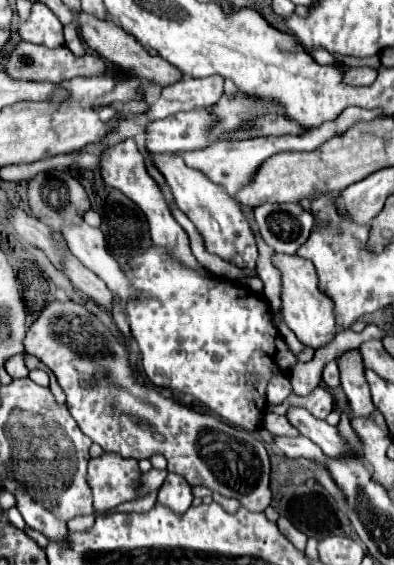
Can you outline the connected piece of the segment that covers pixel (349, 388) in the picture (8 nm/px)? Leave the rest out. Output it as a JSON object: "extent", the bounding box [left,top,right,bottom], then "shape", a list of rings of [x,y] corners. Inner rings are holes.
{"extent":[338,349,376,417],"shape":[[[358,349],[346,351],[338,359],[338,365],[340,365],[342,389],[348,397],[354,417],[370,417],[376,411],[376,405],[372,403],[368,383],[364,381],[364,365]]]}

